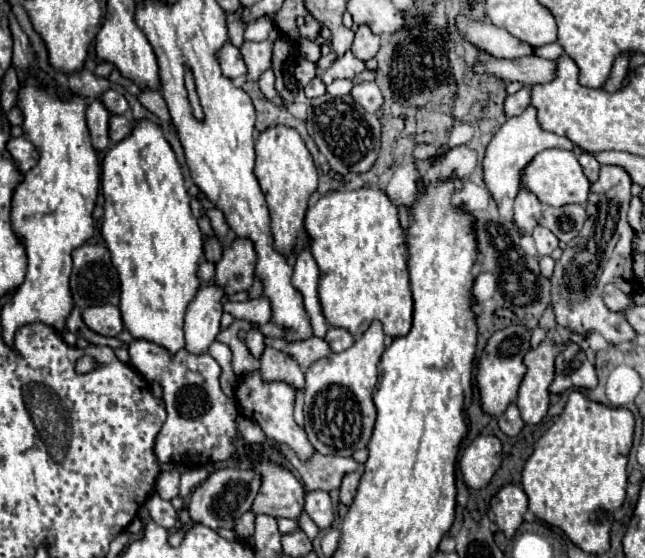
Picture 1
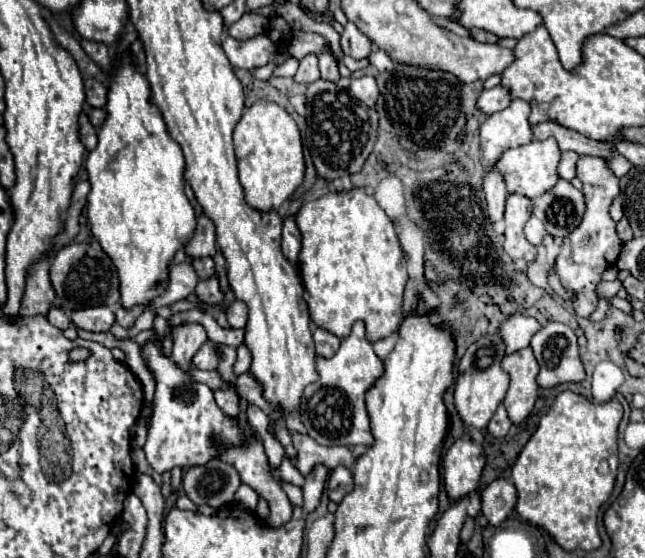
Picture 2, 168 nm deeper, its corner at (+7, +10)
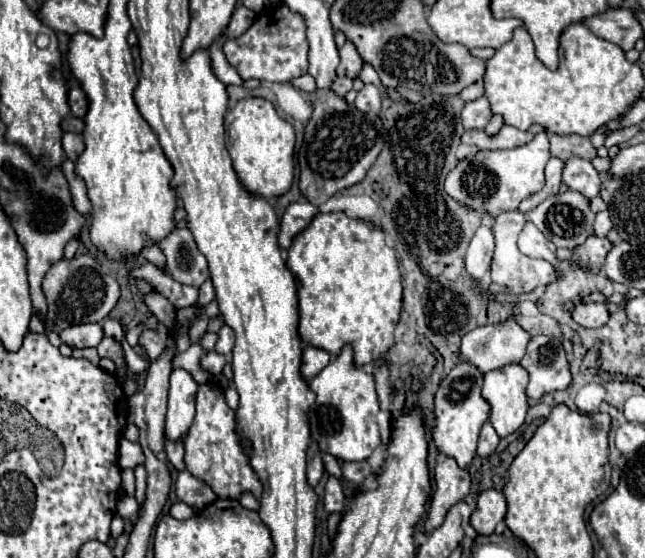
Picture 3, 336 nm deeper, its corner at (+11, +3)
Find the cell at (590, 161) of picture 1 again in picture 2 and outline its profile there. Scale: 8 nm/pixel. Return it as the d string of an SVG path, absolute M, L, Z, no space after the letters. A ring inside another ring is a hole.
M563 152L561 154L561 162L557 166L557 174L559 178L563 180L573 180L575 178L575 162L577 162L579 154L573 154L573 152Z

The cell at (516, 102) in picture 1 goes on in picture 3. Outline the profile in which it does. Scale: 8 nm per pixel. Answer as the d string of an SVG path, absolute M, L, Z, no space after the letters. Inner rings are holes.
M487 97L467 103L461 113L461 121L463 121L465 129L485 129L485 125L491 121L491 117L493 117L493 113L491 113L491 105L489 105Z

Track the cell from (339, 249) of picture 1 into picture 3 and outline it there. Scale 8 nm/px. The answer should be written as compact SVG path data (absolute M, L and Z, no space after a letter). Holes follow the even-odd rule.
M343 211L317 213L311 223L295 235L287 267L297 279L297 297L299 297L299 335L309 345L317 345L331 355L337 355L345 343L353 345L355 365L363 367L365 363L383 357L393 345L393 331L399 321L401 311L401 275L395 249L387 245L385 231L369 221L353 219Z

